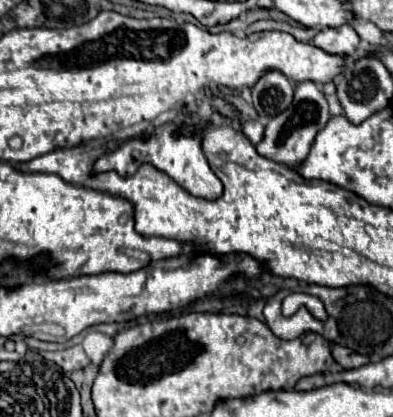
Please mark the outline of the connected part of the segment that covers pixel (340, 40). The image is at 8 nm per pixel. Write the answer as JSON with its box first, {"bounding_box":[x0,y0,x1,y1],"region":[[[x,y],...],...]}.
{"bounding_box":[312,23,360,55],"region":[[[344,23],[340,27],[320,29],[318,35],[312,39],[312,43],[334,55],[354,55],[360,37],[350,23]]]}

